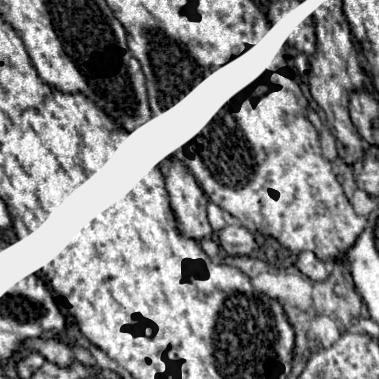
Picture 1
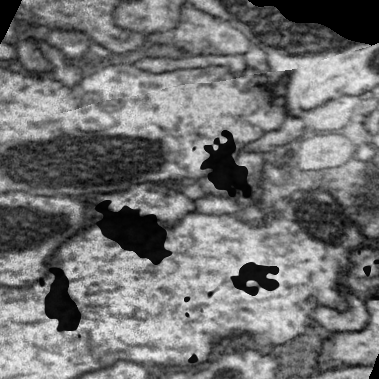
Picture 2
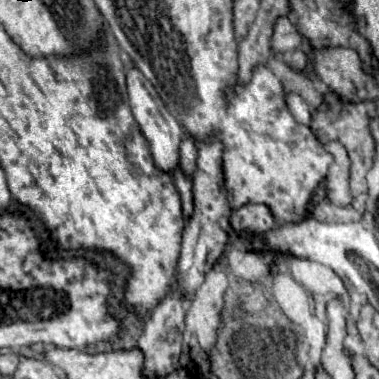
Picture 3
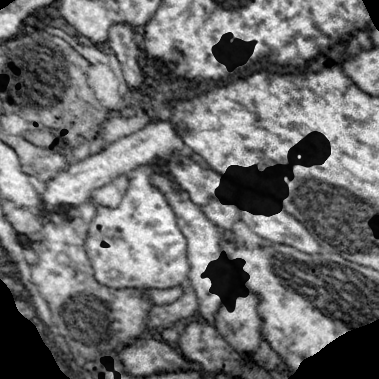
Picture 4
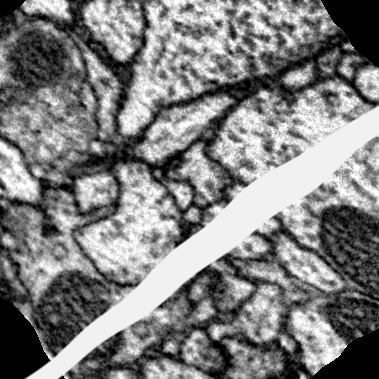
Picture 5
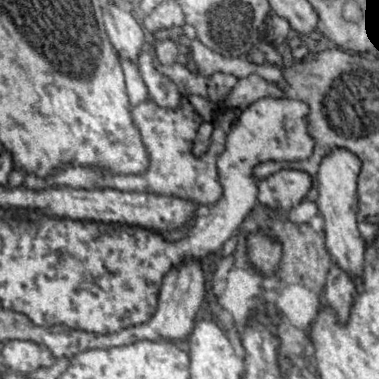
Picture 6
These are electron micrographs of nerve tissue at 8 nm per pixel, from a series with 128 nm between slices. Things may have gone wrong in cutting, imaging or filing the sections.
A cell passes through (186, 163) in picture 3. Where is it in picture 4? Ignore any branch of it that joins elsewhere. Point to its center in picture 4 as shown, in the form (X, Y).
(223, 215)

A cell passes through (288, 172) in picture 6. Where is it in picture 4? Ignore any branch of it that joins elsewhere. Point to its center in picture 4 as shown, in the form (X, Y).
(109, 196)

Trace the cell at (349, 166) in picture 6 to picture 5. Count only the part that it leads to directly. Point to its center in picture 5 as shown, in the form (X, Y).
(0, 163)

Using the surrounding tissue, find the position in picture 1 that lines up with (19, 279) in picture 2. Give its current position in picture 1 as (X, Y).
(32, 55)

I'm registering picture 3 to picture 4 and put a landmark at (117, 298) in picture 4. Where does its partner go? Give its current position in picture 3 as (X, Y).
(320, 121)

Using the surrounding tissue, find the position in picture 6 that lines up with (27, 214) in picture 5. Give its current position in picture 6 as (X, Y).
(347, 201)

